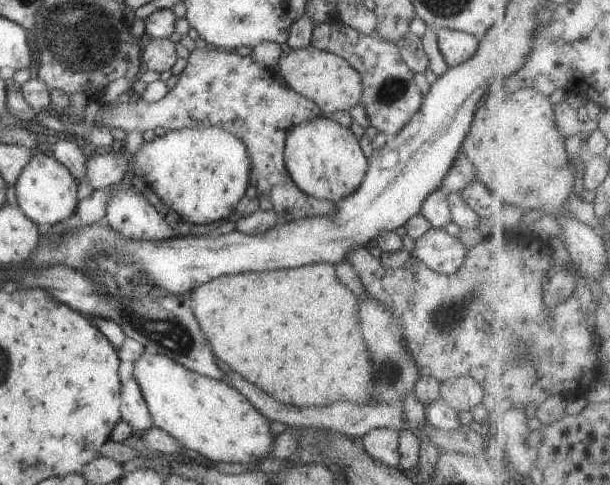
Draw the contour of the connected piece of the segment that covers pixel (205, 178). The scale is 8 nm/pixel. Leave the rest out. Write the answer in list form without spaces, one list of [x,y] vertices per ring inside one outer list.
[[[197,126],[169,130],[153,141],[144,142],[133,155],[104,150],[88,158],[84,182],[93,189],[117,186],[126,173],[134,173],[153,187],[159,199],[173,209],[173,215],[201,225],[227,219],[235,211],[250,184],[250,169],[247,146],[238,137],[215,126]]]

